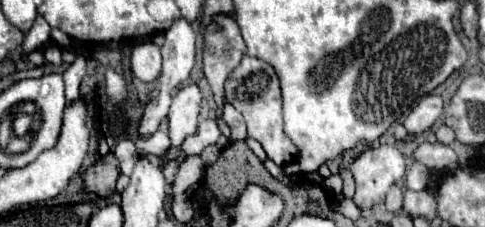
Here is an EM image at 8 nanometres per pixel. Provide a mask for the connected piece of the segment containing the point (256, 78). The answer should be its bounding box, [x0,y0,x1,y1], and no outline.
[224,56,298,166]

